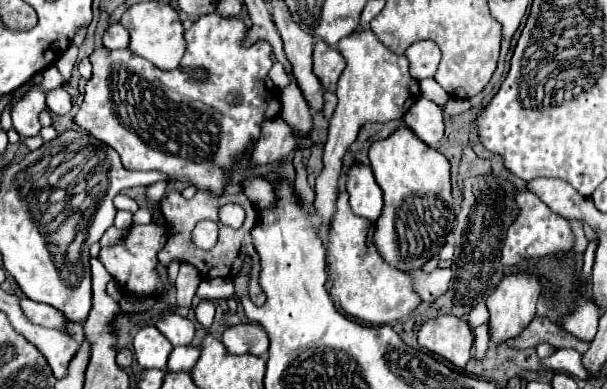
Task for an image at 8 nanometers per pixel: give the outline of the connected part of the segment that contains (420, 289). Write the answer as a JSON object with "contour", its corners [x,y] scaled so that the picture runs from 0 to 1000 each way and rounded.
{"contour":[[[717,692],[713,702],[700,702],[700,697],[680,697],[674,702],[680,712],[680,722],[687,728],[684,743],[694,758],[697,774],[713,779],[717,769],[723,769],[727,758],[736,753],[740,722],[743,722],[743,697],[740,692]]]}

